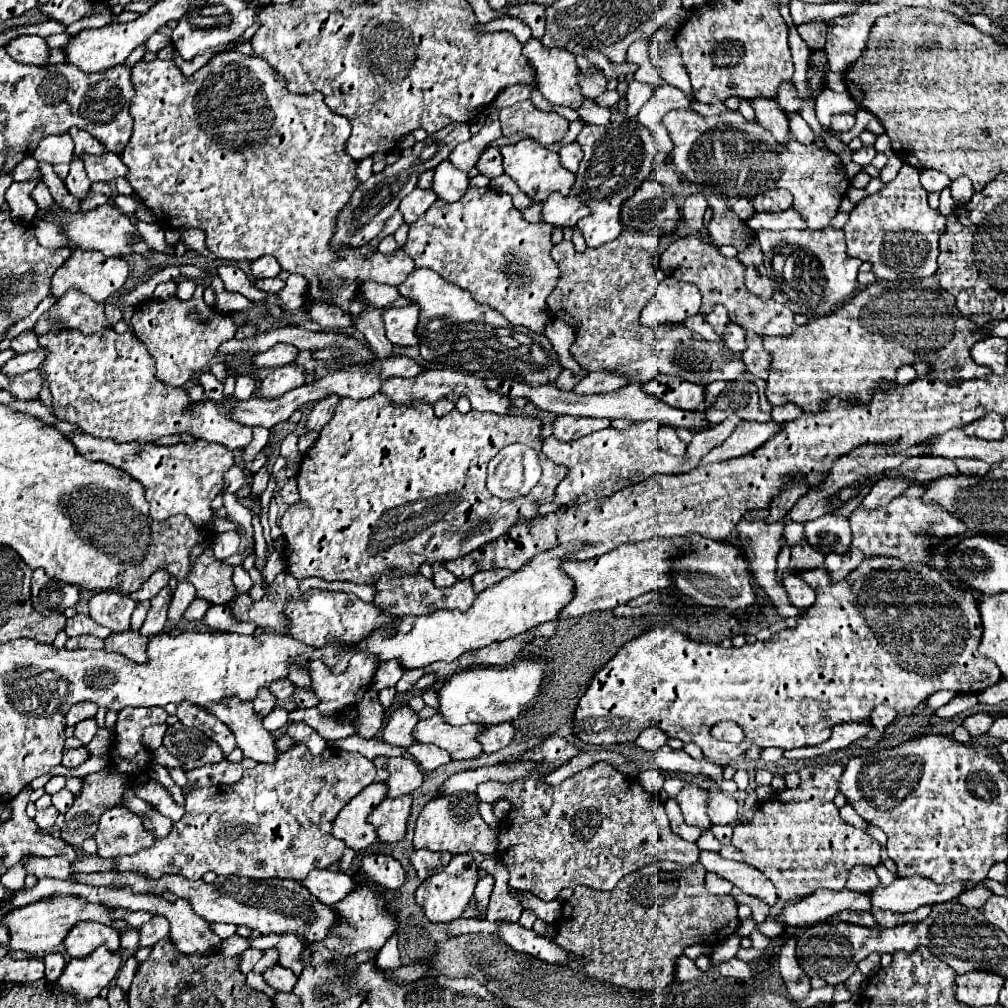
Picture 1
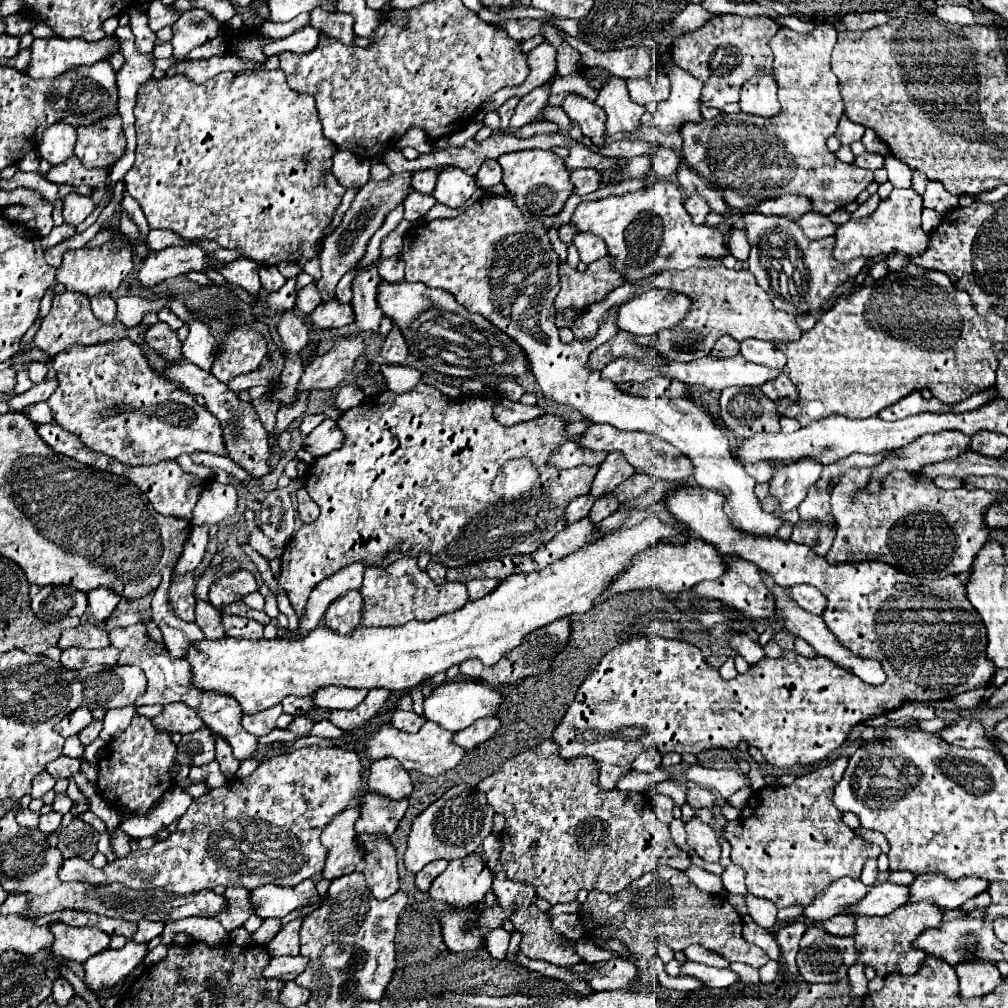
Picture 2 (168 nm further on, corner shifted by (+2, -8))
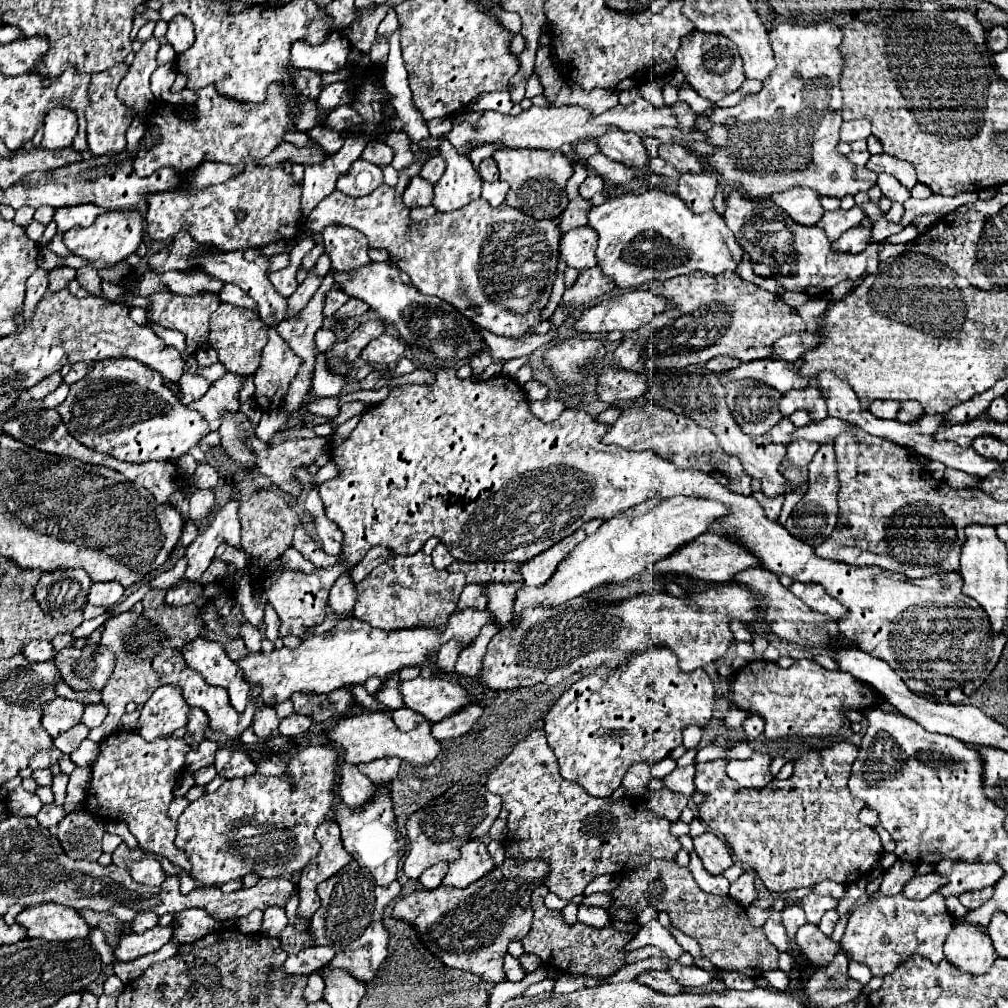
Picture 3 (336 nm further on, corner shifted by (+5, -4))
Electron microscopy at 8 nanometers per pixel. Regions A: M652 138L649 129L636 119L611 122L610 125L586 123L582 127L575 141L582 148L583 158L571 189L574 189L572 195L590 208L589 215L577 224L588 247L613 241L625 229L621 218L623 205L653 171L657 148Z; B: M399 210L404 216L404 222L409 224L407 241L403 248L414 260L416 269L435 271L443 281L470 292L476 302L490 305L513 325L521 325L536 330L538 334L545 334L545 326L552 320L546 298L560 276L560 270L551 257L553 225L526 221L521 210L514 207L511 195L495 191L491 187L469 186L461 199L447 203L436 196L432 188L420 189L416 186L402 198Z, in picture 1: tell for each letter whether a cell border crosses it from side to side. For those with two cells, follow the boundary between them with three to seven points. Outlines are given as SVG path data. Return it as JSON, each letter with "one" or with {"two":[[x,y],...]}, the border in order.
{"A":"one","B":{"two":[[438,197],[416,220],[409,224]]}}

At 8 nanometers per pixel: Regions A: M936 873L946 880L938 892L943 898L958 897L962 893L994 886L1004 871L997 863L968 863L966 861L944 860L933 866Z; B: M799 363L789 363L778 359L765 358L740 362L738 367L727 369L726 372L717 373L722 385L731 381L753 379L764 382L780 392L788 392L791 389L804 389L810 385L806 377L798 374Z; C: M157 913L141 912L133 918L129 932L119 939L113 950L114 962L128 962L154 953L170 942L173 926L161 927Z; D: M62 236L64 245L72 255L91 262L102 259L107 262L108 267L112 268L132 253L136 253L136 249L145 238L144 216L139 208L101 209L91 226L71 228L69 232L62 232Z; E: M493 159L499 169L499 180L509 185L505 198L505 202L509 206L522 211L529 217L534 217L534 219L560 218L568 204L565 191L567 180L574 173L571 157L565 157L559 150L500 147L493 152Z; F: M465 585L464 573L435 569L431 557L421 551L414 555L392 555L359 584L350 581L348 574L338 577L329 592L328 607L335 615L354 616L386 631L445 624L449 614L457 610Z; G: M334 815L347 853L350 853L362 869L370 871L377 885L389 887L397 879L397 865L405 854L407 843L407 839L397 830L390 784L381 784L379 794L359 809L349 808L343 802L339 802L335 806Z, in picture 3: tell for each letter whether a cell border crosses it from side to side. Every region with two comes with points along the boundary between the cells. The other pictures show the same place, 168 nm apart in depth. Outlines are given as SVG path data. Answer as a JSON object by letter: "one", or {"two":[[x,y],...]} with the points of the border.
{"A":"one","B":"one","C":{"two":[[157,925],[141,933],[129,931]]},"D":"one","E":"one","F":{"two":[[356,584],[356,603],[352,609],[352,615]]},"G":"one"}

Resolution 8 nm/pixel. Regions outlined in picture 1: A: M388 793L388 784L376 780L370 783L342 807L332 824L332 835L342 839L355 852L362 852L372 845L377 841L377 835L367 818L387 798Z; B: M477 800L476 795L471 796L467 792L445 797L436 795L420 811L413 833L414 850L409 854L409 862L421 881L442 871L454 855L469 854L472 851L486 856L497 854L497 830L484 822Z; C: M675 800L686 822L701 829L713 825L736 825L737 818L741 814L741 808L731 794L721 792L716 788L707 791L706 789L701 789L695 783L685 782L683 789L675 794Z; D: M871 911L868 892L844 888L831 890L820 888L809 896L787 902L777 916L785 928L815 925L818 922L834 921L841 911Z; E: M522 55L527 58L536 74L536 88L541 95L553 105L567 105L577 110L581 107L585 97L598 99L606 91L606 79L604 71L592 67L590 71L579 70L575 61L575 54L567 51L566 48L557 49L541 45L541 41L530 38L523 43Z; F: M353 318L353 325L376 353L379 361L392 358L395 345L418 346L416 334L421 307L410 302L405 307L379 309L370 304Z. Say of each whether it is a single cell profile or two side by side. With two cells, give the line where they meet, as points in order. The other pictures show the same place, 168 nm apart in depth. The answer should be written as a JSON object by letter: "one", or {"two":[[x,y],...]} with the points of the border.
{"A":"one","B":{"two":[[414,850],[421,848],[430,851],[448,851],[453,855]]},"C":{"two":[[710,790],[708,792],[706,813],[711,825]]},"D":"one","E":{"two":[[579,70],[576,74],[576,81],[579,90],[585,96]]},"F":{"two":[[381,309],[380,318],[383,322],[385,336],[394,345]]}}

